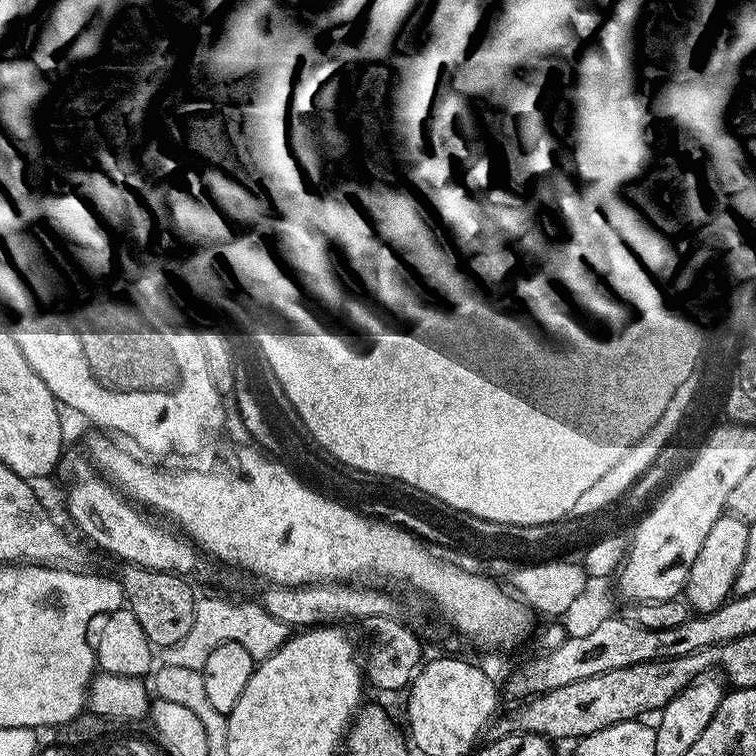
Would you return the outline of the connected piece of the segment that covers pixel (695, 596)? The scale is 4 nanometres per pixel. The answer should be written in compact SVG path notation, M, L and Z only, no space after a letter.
M725 514L710 526L710 534L706 534L706 542L702 542L702 550L698 550L698 558L690 566L688 582L684 585L683 595L696 614L713 612L732 596L734 578L738 578L738 570L742 566L742 557L746 555L746 534L748 524L742 518Z

